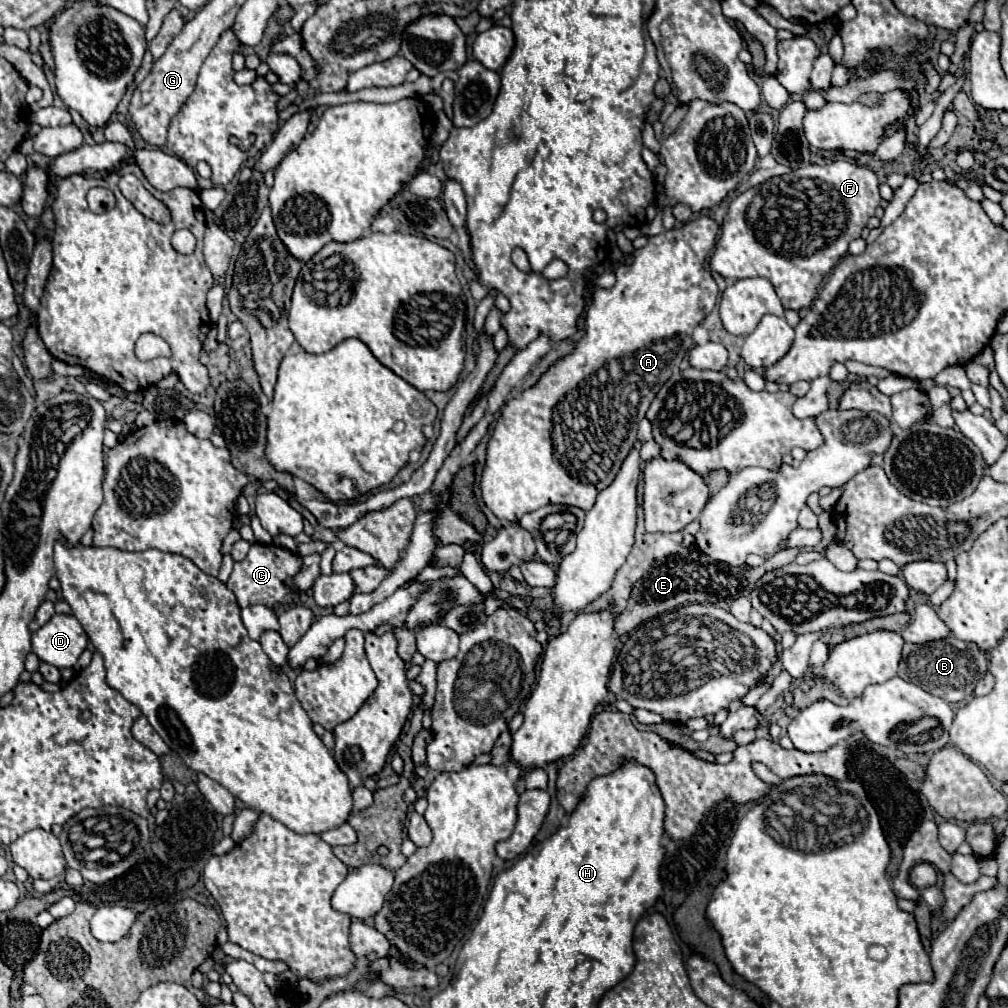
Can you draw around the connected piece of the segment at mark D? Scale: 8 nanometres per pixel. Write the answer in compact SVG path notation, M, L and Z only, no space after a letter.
M54 615L46 625L32 633L32 651L40 661L58 669L74 667L88 645L88 635L74 615Z

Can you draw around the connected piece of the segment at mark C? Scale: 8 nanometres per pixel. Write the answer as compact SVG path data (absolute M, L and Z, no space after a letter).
M252 543L246 559L234 563L234 571L232 571L230 579L226 581L226 585L236 595L240 607L248 607L248 605L256 605L256 603L266 605L266 607L272 607L274 603L292 605L298 595L292 593L284 585L284 581L288 577L296 575L300 571L300 567L302 567L302 559L296 553L290 553L284 547L276 547L276 545Z

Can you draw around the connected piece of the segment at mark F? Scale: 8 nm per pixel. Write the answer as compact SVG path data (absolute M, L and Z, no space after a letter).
M834 161L824 167L806 165L790 171L788 175L772 177L766 183L760 183L732 199L728 207L728 221L724 221L722 235L716 241L714 253L710 257L710 269L732 281L764 277L774 285L784 309L798 311L810 307L824 277L846 255L848 243L860 237L860 231L866 227L878 205L880 193L874 171L848 161Z

